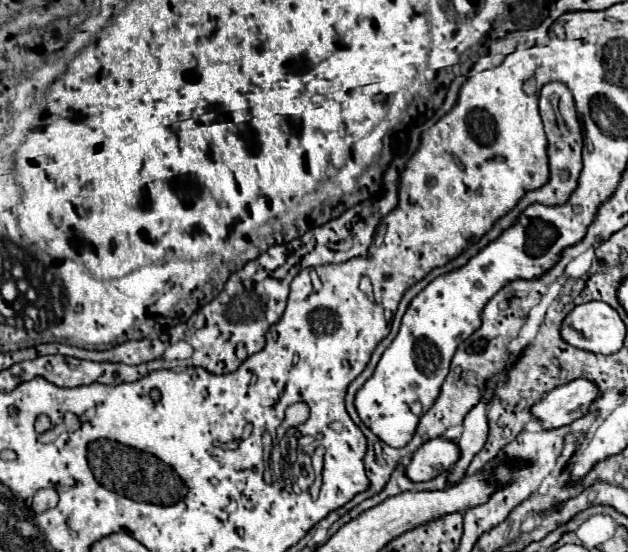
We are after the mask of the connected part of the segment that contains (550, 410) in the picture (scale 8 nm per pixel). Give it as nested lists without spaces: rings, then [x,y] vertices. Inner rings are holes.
[[[576,379],[546,393],[530,413],[542,423],[542,429],[558,429],[584,417],[598,395],[598,387],[588,379]]]

